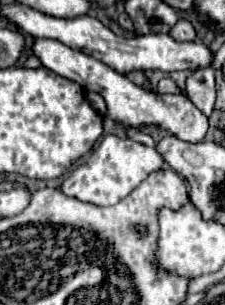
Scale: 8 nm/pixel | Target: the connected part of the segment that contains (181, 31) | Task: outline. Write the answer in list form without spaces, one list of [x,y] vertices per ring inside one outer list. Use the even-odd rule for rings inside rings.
[[[180,18],[178,24],[170,30],[170,36],[174,40],[178,40],[178,42],[186,42],[186,40],[194,40],[196,38],[196,30],[186,18]]]

